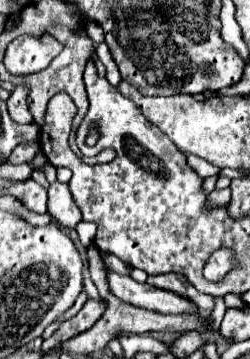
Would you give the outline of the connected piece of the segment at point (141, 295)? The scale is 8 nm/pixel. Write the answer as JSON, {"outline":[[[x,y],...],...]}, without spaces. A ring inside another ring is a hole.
{"outline":[[[107,269],[109,290],[120,300],[134,304],[138,308],[162,312],[162,314],[194,314],[198,308],[192,304],[192,300],[186,300],[180,294],[174,294],[170,290],[154,288],[150,284],[140,284],[132,280],[130,276],[122,276]]]}

